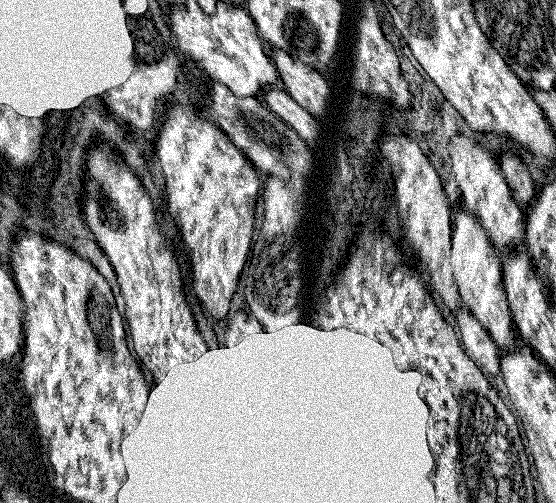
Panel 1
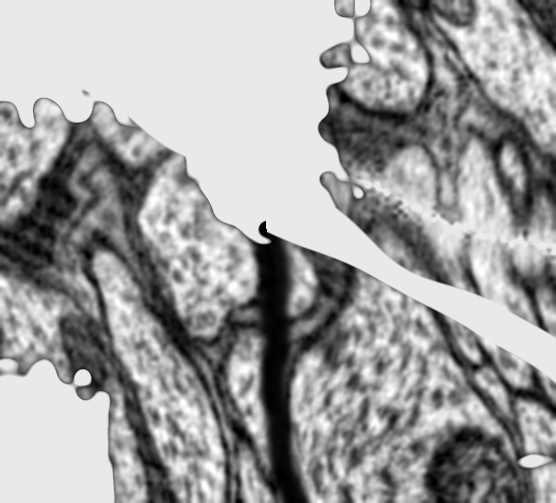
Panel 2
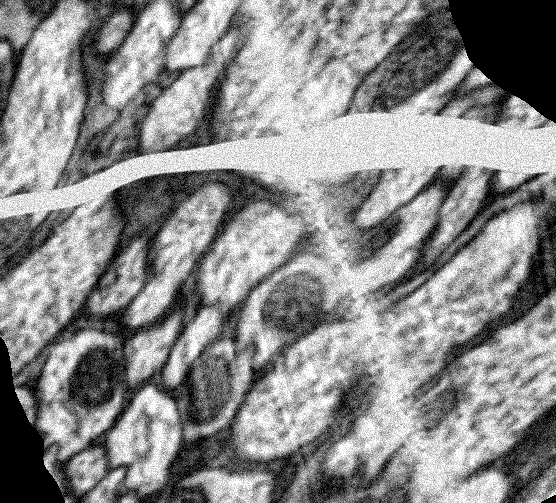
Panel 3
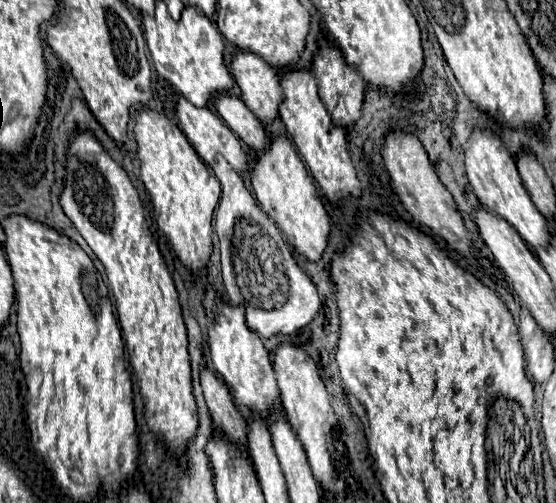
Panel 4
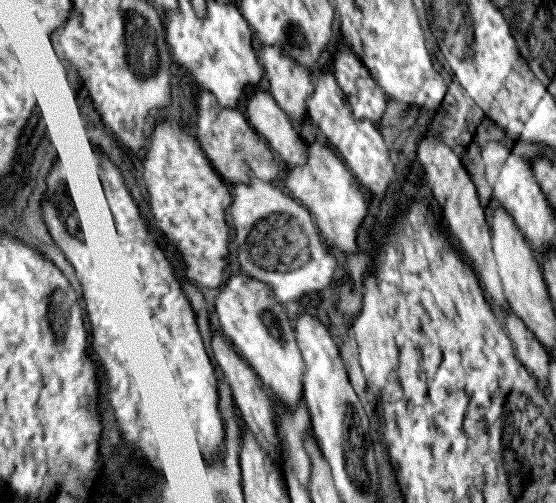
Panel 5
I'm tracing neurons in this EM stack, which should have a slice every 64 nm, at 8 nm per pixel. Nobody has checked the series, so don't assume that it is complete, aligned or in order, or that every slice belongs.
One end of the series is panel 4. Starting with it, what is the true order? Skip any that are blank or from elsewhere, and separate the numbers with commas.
4, 5, 1, 3, 2

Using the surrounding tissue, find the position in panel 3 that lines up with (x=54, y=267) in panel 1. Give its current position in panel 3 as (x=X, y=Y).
(x=428, y=491)

